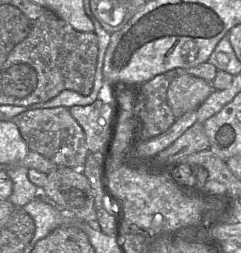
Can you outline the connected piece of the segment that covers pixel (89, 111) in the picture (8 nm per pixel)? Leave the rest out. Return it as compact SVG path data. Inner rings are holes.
M98 98L87 106L72 106L68 110L84 132L88 152L100 153L100 163L110 137L111 106Z

